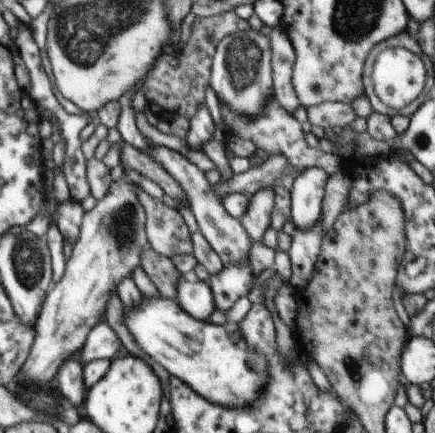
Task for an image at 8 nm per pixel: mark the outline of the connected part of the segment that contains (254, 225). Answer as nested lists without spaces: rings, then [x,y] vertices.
[[[273,187],[250,196],[248,210],[240,220],[252,243],[262,241],[265,232],[271,226],[271,212],[274,203]]]

